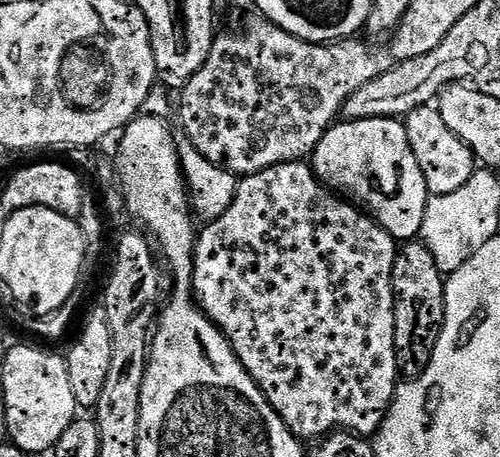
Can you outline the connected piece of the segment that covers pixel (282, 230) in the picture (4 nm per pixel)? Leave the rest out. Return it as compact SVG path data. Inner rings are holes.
M307 162L279 164L264 172L244 176L238 181L235 200L198 233L193 257L193 292L204 313L218 328L223 329L231 349L295 437L323 438L336 430L346 430L357 436L371 438L378 433L387 411L391 409L397 387L395 371L399 368L399 360L395 357L396 299L391 285L397 241L354 203L340 198L330 187L322 188L309 165Z

